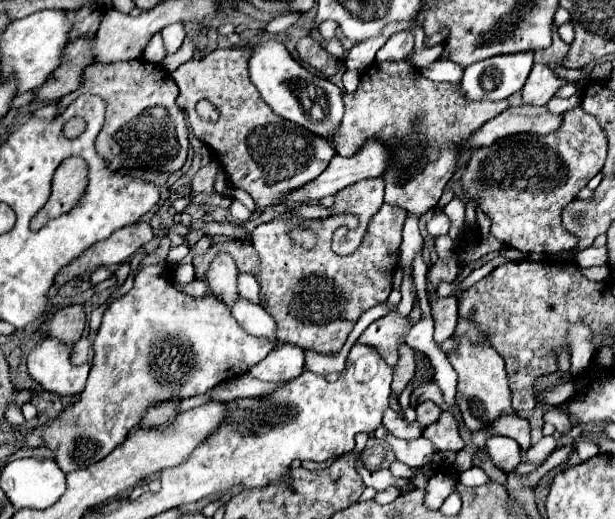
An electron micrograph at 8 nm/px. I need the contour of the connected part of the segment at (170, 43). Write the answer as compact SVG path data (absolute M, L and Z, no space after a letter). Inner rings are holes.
M182 23L167 26L161 31L161 33L167 54L175 53L182 45L186 36L184 25Z

